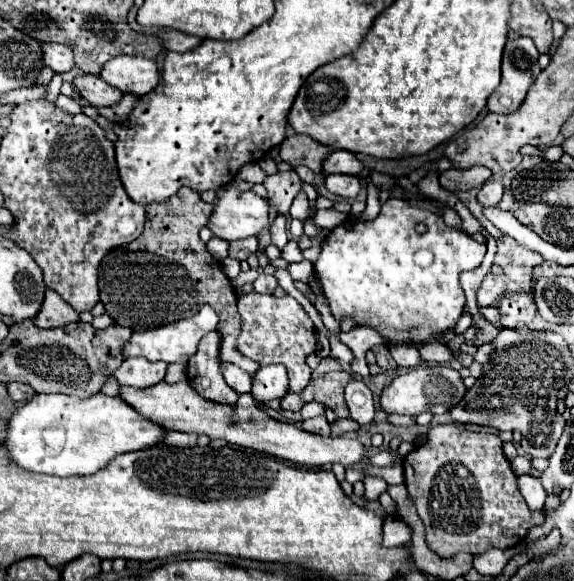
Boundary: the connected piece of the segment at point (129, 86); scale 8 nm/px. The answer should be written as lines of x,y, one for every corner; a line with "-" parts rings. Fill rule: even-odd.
123,55
107,61
101,77
119,91
141,97
153,91
159,83
159,69
153,59

